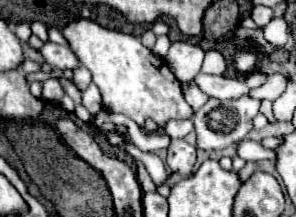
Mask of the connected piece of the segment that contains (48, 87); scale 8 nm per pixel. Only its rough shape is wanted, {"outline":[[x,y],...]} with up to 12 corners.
{"outline":[[57,79],[41,81],[43,99],[59,103],[63,89]]}

